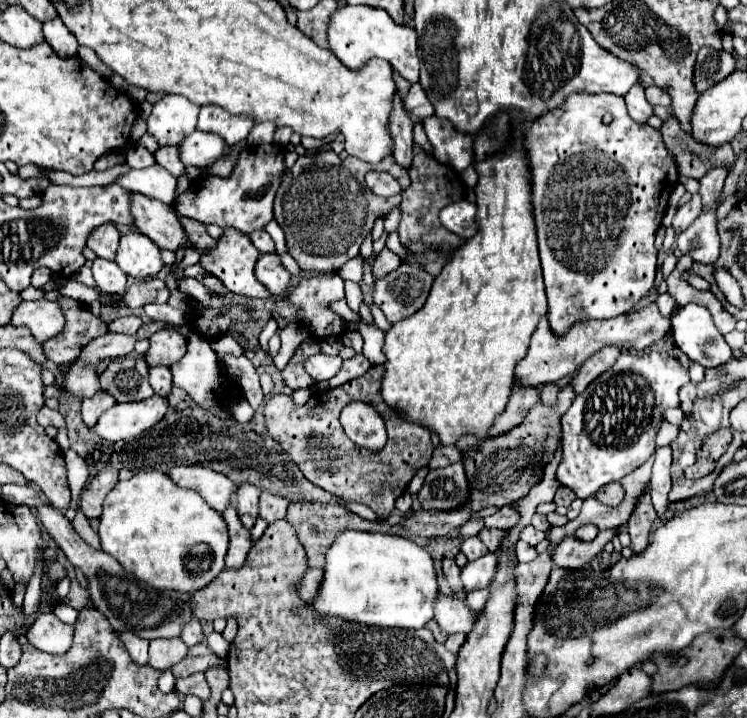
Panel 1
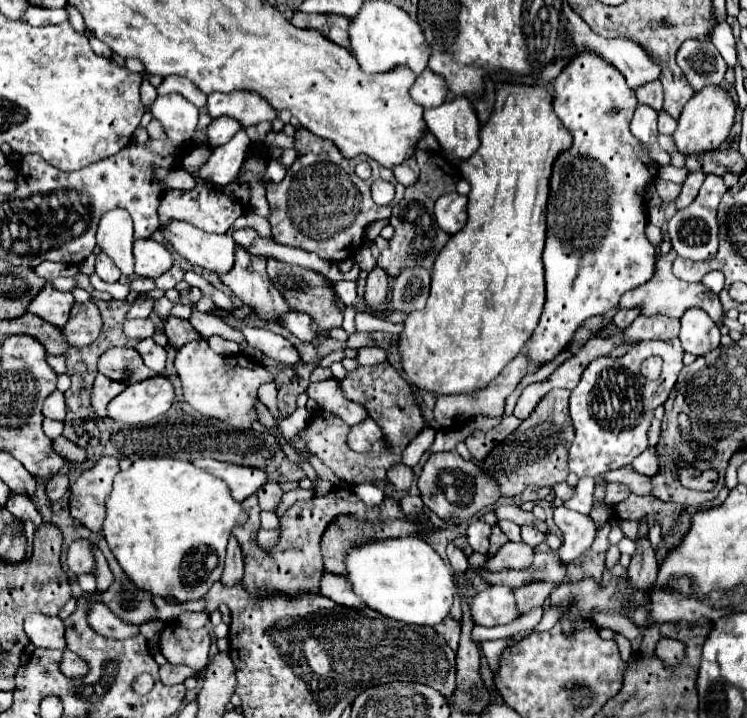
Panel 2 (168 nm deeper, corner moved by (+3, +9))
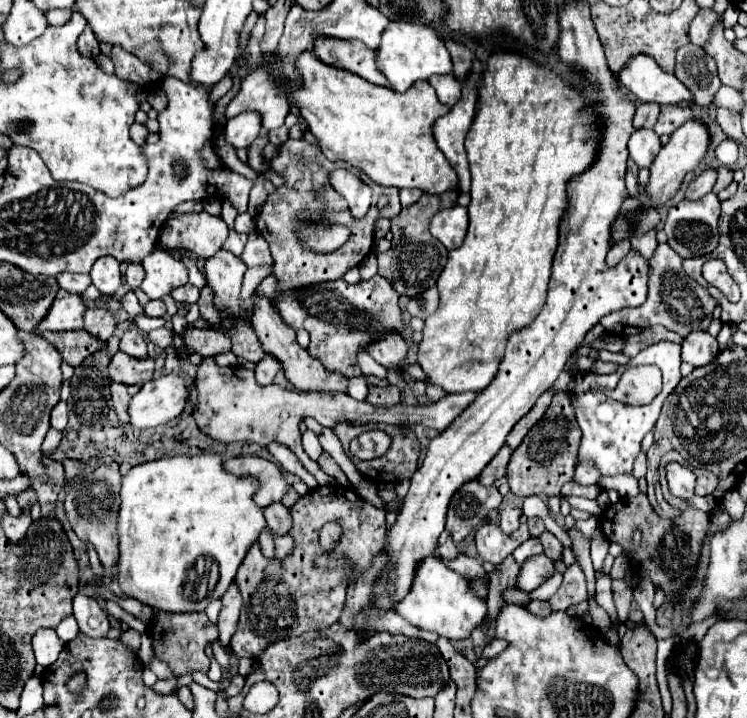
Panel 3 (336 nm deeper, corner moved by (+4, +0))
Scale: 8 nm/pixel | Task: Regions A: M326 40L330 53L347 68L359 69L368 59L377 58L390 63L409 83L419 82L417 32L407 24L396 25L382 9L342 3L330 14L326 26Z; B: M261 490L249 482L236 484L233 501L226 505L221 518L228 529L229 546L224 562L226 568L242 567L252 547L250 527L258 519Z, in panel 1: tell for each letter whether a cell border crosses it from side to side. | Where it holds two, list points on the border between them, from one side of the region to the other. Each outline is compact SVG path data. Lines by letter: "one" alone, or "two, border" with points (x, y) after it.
A: one
B: two, border (234, 501), (241, 523), (249, 529)

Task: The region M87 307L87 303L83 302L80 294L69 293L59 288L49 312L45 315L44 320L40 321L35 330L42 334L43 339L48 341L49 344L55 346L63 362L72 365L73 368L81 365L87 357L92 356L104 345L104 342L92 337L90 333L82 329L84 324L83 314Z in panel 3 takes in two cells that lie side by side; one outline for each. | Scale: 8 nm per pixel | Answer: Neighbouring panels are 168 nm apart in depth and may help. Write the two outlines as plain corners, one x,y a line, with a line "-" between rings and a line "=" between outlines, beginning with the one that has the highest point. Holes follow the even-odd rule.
59,288
56,297
45,315
44,320
36,327
36,332
65,332
83,328
83,314
87,303
80,294
73,294
=
83,329
65,332
43,332
43,339
56,347
63,362
74,367
81,365
87,357
92,356
103,347
104,342
92,337

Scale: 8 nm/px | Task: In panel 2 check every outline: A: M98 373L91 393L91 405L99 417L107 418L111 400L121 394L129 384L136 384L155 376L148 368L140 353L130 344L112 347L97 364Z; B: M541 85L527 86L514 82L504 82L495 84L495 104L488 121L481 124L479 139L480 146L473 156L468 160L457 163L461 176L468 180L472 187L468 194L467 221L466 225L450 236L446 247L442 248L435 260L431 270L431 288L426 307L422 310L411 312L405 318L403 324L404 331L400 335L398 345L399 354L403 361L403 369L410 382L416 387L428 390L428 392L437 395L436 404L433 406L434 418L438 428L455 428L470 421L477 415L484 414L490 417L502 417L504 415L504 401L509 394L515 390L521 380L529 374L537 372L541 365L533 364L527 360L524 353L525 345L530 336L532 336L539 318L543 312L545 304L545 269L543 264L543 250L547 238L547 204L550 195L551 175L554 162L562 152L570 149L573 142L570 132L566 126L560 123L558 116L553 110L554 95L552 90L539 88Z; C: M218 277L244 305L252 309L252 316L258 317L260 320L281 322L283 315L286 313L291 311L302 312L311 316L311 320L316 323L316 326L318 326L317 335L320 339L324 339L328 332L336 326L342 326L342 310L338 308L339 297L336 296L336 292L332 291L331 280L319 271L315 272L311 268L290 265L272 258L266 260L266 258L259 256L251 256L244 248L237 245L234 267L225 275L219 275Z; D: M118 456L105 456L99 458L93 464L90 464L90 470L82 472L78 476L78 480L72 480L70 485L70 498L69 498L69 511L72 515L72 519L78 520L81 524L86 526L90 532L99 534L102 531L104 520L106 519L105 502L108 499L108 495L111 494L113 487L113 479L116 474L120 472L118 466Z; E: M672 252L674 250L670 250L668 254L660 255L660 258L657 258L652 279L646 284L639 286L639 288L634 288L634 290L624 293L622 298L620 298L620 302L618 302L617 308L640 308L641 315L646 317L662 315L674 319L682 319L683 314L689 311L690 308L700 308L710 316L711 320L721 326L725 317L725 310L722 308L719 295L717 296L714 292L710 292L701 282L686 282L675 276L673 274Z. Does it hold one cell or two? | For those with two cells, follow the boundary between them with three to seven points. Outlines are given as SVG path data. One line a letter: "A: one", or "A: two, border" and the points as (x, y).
A: two, border (99, 373), (101, 372), (111, 379), (122, 381), (126, 385)
B: two, border (523, 352), (518, 353), (483, 387), (477, 388), (473, 392), (437, 395)
C: two, border (267, 260), (267, 276), (288, 305), (290, 311)
D: one
E: one

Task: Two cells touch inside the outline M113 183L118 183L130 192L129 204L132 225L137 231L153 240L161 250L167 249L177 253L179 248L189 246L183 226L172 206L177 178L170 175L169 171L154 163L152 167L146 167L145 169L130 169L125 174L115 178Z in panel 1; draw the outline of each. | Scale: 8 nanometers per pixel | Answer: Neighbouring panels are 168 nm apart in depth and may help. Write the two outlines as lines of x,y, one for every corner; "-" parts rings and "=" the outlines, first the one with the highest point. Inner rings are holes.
154,163
152,167
145,169
130,169
125,174
119,175
113,180
128,191
135,191
160,199
167,205
174,202
175,186
177,178
170,175
161,165
=
135,191
129,193
129,204
133,227
153,240
161,250
177,253
179,248
189,246
172,205

